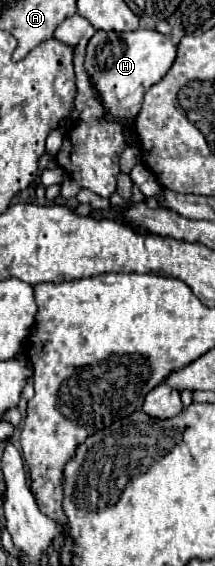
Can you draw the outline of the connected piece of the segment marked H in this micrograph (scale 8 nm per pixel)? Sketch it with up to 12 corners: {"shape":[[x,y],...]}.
{"shape":[[155,29],[97,31],[85,69],[105,117],[135,117],[177,45]]}

